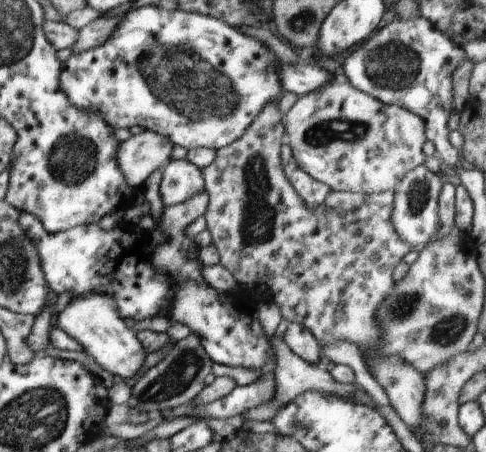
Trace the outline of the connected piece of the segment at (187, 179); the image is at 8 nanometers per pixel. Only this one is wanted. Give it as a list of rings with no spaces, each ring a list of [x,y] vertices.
[[[171,159],[162,172],[160,194],[164,207],[183,203],[205,189],[202,170],[189,160]]]

